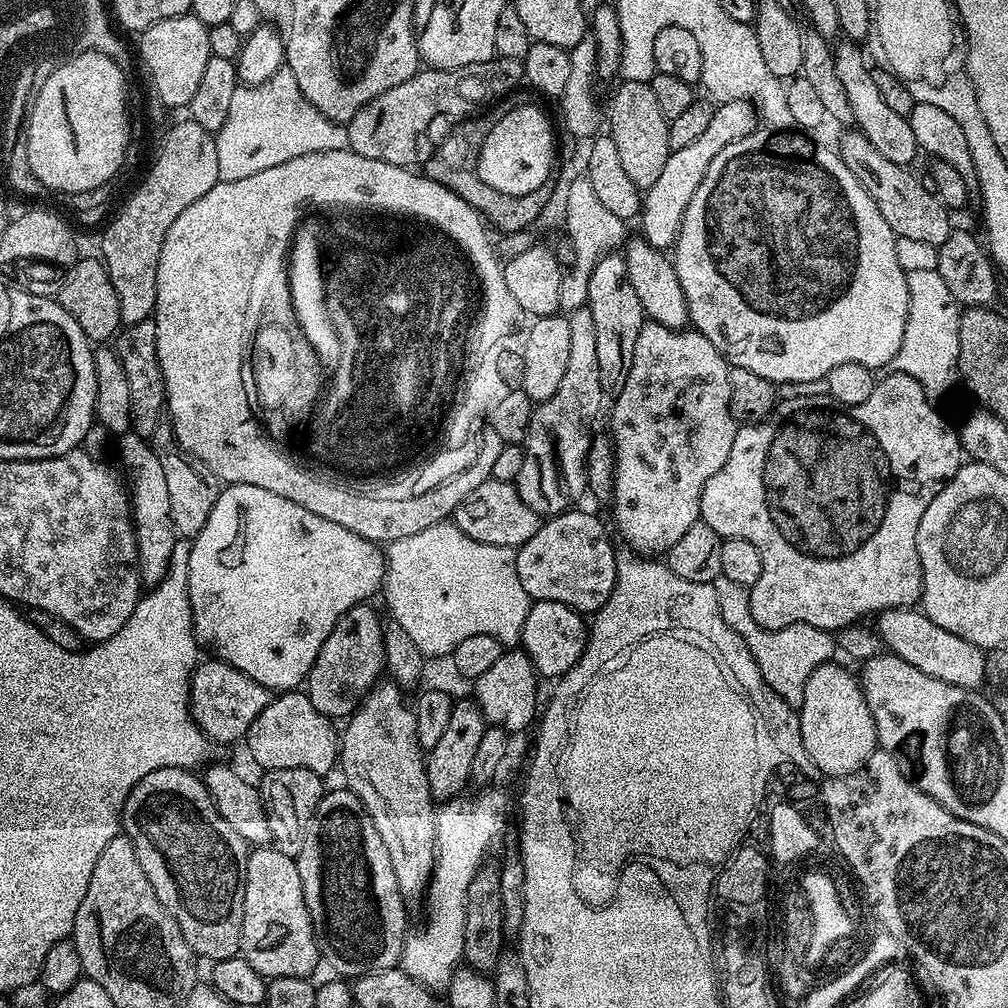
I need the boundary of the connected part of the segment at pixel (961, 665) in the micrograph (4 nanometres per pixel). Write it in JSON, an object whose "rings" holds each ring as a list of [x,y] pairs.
{"rings":[[[915,607],[888,608],[879,613],[875,620],[874,627],[880,634],[883,647],[891,655],[922,670],[922,674],[973,690],[979,689],[985,683],[985,649],[966,642],[966,638],[958,638],[958,634],[950,634],[950,630],[942,630],[942,626],[934,626],[934,622],[930,622],[930,618],[923,611]]]}

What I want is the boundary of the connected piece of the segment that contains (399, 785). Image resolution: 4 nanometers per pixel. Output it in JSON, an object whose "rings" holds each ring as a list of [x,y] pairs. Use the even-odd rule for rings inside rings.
{"rings":[[[395,682],[377,683],[376,687],[364,697],[359,708],[347,717],[348,724],[342,728],[342,739],[338,744],[338,764],[344,767],[344,780],[349,792],[356,795],[362,806],[370,814],[386,850],[390,850],[390,866],[398,878],[398,890],[406,902],[423,901],[428,891],[435,858],[436,811],[432,791],[428,785],[426,756],[422,751],[416,733],[415,711],[404,701],[405,693]]]}

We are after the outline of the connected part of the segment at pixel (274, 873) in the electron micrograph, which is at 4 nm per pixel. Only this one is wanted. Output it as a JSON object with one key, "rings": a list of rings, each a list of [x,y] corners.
{"rings":[[[256,846],[248,853],[246,862],[246,886],[242,902],[242,934],[240,950],[246,962],[266,978],[273,976],[313,975],[316,963],[321,963],[320,948],[316,945],[316,935],[312,929],[312,919],[302,894],[302,878],[298,878],[295,859],[287,856],[275,846]]]}

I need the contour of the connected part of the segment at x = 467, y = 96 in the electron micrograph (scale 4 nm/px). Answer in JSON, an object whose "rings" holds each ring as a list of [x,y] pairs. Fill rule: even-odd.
{"rings":[[[500,60],[499,62],[493,63],[491,66],[488,64],[471,64],[465,68],[428,68],[427,70],[421,70],[417,72],[415,76],[410,77],[406,82],[402,82],[402,86],[394,86],[390,90],[378,94],[378,98],[374,98],[369,104],[364,104],[362,110],[358,110],[358,114],[354,114],[354,118],[349,120],[346,125],[348,130],[348,147],[351,148],[352,151],[362,154],[362,158],[378,158],[378,162],[390,162],[394,166],[415,169],[417,166],[424,165],[424,163],[432,157],[432,150],[434,147],[434,139],[432,140],[432,123],[434,123],[435,120],[452,120],[451,122],[459,122],[477,115],[481,110],[487,109],[489,105],[491,105],[488,103],[492,100],[492,91],[510,91],[511,88],[515,86],[516,79],[519,81],[523,75],[523,63],[518,60]]]}

